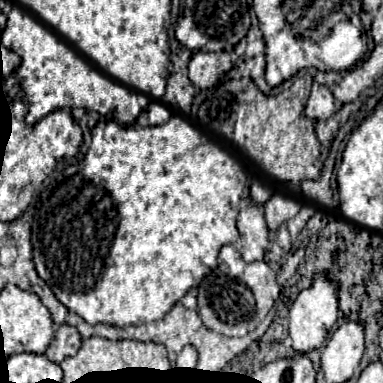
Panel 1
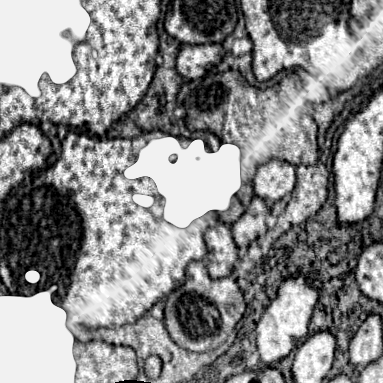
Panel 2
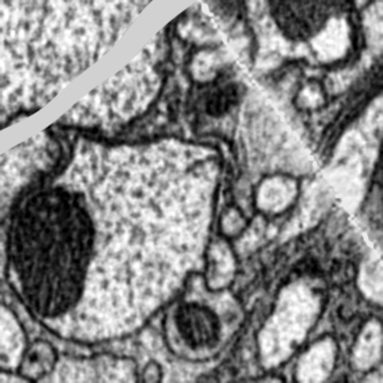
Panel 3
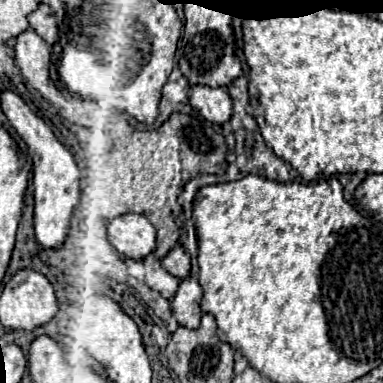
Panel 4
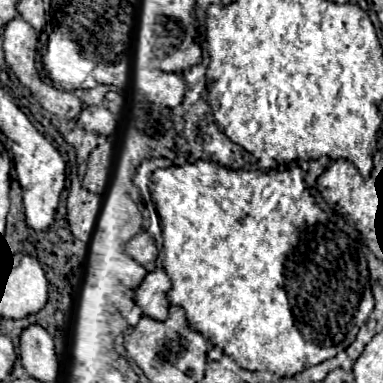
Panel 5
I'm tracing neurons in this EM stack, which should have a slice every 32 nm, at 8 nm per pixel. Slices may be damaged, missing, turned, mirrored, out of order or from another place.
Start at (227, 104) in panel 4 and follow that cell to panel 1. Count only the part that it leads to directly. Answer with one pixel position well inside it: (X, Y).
(204, 69)

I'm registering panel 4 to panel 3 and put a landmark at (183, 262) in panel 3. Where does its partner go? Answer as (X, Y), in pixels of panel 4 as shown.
(220, 302)

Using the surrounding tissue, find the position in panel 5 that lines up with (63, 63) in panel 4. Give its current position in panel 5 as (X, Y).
(47, 51)

